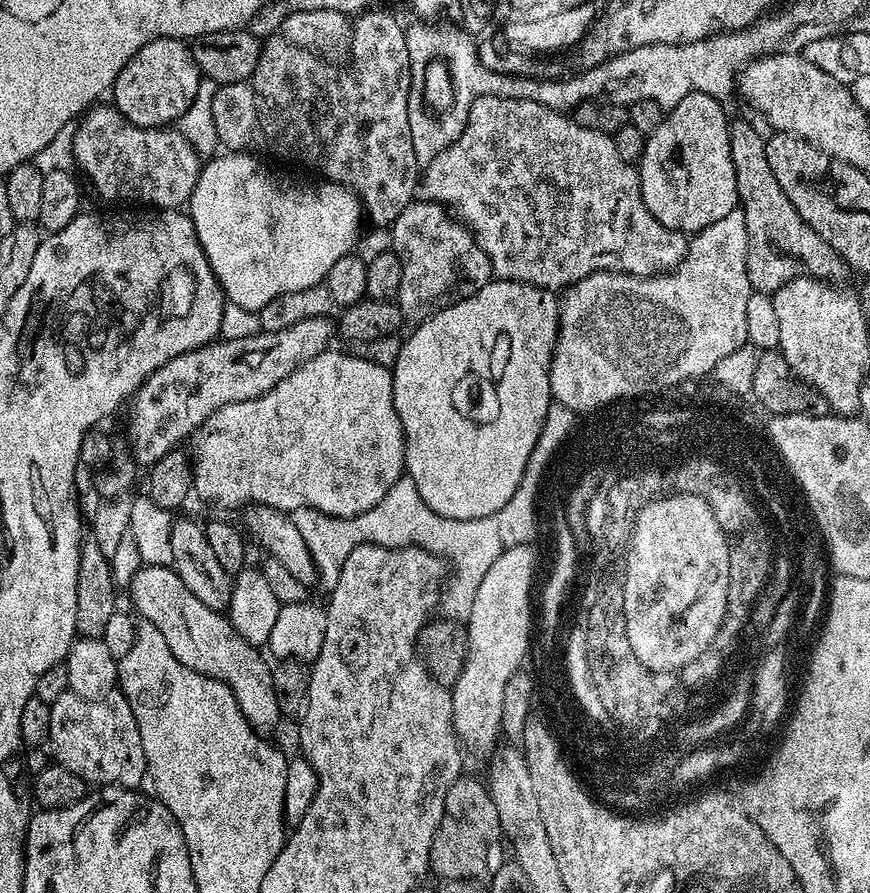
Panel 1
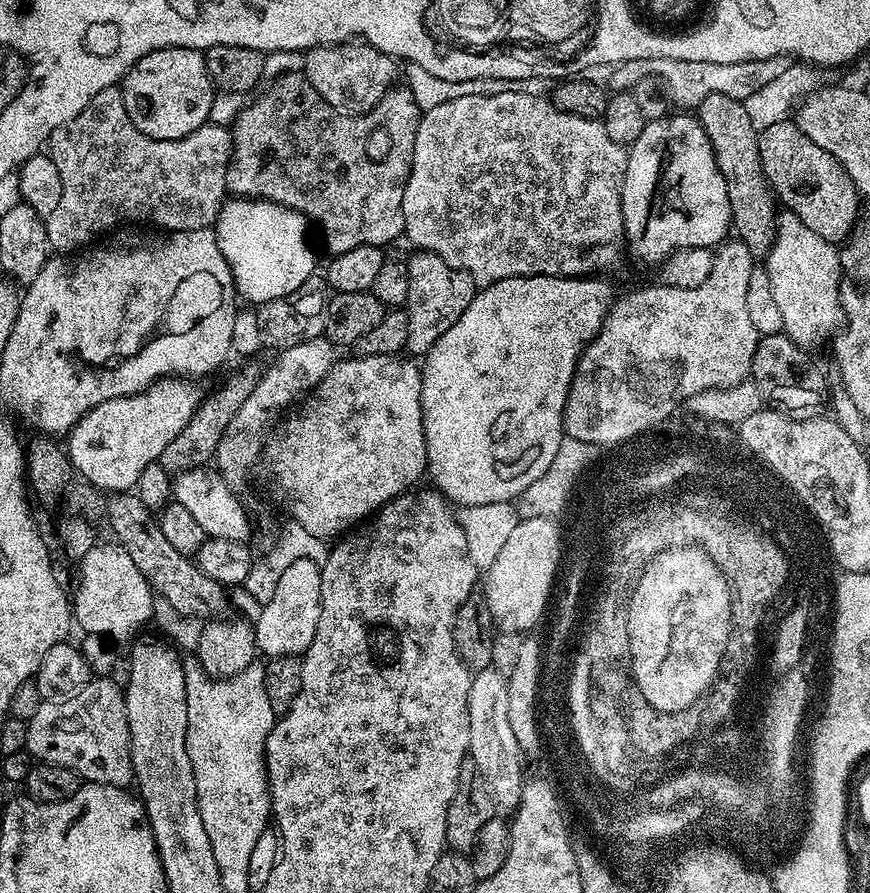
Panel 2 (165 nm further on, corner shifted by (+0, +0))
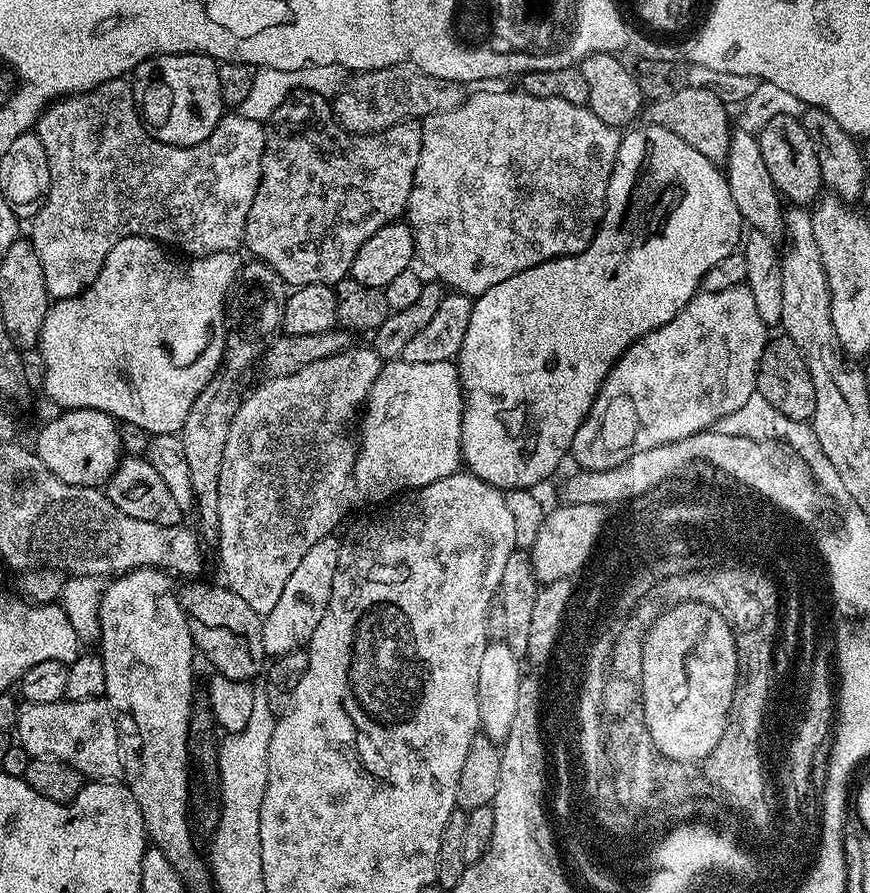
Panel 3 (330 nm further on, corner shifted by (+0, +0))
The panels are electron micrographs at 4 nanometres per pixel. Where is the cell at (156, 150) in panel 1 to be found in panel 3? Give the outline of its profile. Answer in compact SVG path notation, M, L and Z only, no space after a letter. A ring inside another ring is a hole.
M127 79L111 80L102 82L89 92L79 92L77 96L66 96L63 100L57 100L45 108L44 113L36 119L34 125L36 137L42 142L46 150L46 162L50 164L50 186L48 197L44 199L44 205L38 210L38 214L31 221L32 233L30 239L38 258L42 262L42 274L46 278L46 290L53 301L74 298L82 294L98 278L98 274L104 265L106 254L119 240L127 236L149 236L151 240L158 240L165 246L173 249L181 248L181 253L189 257L208 256L211 252L237 251L244 242L244 231L246 230L246 214L250 214L250 206L254 202L254 194L258 194L258 182L262 174L262 154L264 153L264 137L266 128L261 121L251 120L239 114L225 114L220 117L218 126L202 142L194 146L174 146L161 140L156 140L144 128L140 121L140 114L136 106L136 99L132 93L132 85Z

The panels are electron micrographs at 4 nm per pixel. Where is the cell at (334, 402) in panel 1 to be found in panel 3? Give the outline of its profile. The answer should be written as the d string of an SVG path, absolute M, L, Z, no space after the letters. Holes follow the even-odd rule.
M399 358L387 361L370 390L358 424L356 465L351 483L354 492L364 500L388 502L409 490L430 486L430 482L438 482L438 478L461 471L463 417L464 390L460 387L460 369L453 361L413 364Z

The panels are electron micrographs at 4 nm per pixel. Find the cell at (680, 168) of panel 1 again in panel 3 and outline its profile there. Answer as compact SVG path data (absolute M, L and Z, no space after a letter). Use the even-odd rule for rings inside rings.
M647 122L641 125L641 128L629 127L621 135L614 170L610 174L608 201L604 203L604 219L597 228L590 246L586 246L586 250L573 256L554 258L538 266L530 266L530 270L514 274L514 278L506 278L506 282L498 282L498 286L490 286L490 290L473 299L470 326L466 326L466 338L462 338L458 357L460 387L464 390L460 454L463 467L467 471L495 488L532 490L537 487L535 484L540 484L547 476L554 475L556 467L571 453L574 434L578 434L578 426L582 426L602 382L608 377L620 355L647 332L666 326L666 322L670 322L670 318L674 318L674 314L683 310L695 298L697 292L701 291L706 270L718 266L722 258L741 247L742 221L738 214L738 206L734 206L734 198L730 198L727 175L717 165L712 164L710 158L698 154L694 146L682 142L678 134Z

